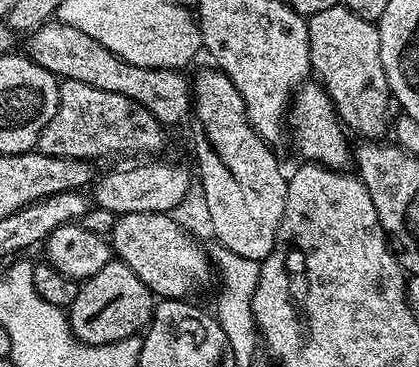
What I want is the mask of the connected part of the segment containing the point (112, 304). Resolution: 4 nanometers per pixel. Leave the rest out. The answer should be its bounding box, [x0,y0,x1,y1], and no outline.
[69,259,156,345]

